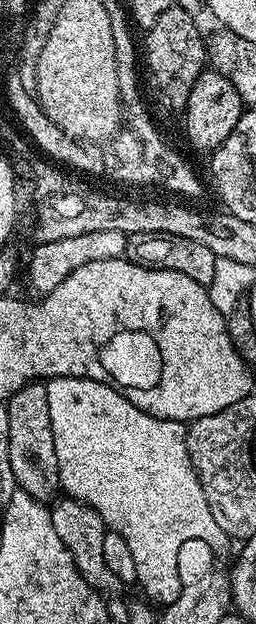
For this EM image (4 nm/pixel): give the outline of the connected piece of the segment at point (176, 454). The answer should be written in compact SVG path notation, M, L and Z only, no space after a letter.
M61 377L50 380L46 386L57 465L60 469L59 486L66 498L89 505L101 517L108 531L116 531L125 537L129 549L133 549L138 586L143 586L144 593L153 602L166 605L177 601L185 582L184 576L179 576L179 554L183 546L196 539L211 551L223 551L229 544L228 535L221 529L221 525L217 525L213 509L209 509L209 501L191 463L187 448L187 427L177 421L158 419L137 409L137 405L104 383Z

